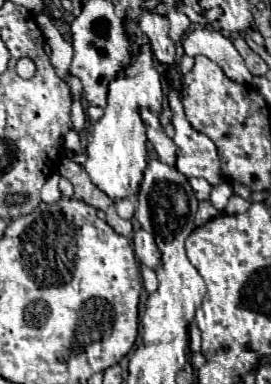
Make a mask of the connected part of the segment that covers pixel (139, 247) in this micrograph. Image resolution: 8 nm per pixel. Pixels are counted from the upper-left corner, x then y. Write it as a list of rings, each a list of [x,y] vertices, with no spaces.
[[[144,229],[134,231],[134,253],[140,263],[144,263],[152,269],[156,269],[160,265],[160,251],[154,243],[154,237]]]

